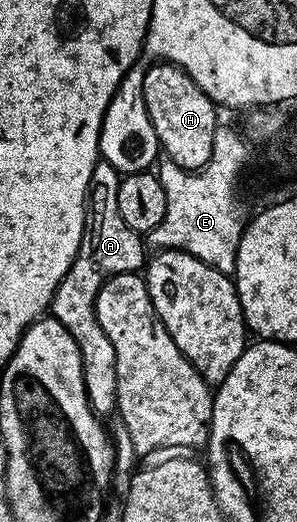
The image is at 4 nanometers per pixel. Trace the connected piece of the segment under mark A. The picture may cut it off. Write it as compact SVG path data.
M98 161L94 165L84 209L82 241L78 245L78 253L66 277L62 277L62 281L56 287L50 308L51 318L57 319L78 345L78 353L84 366L88 403L101 417L107 417L116 411L118 365L114 345L110 345L110 337L106 337L98 321L96 298L102 285L110 277L139 272L146 263L146 254L144 255L146 243L141 232L130 229L130 225L122 221L122 213L118 210L118 185L121 178L121 173L108 162Z

